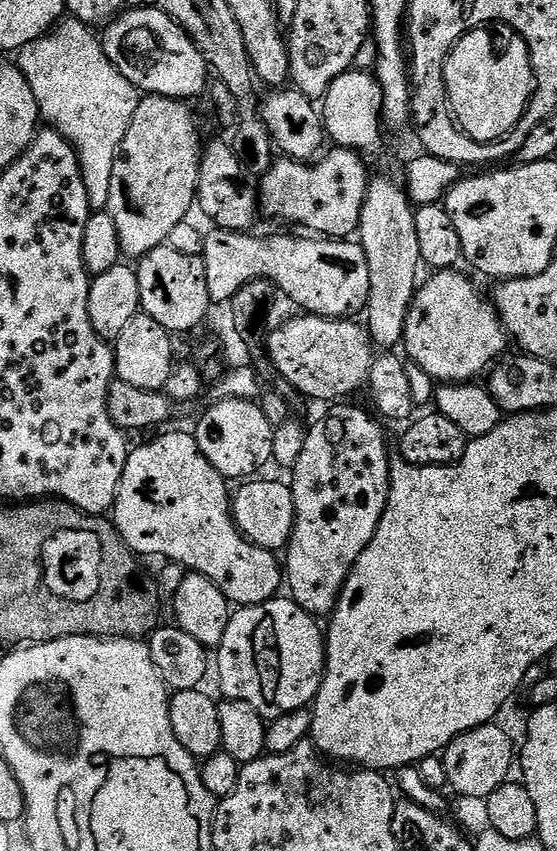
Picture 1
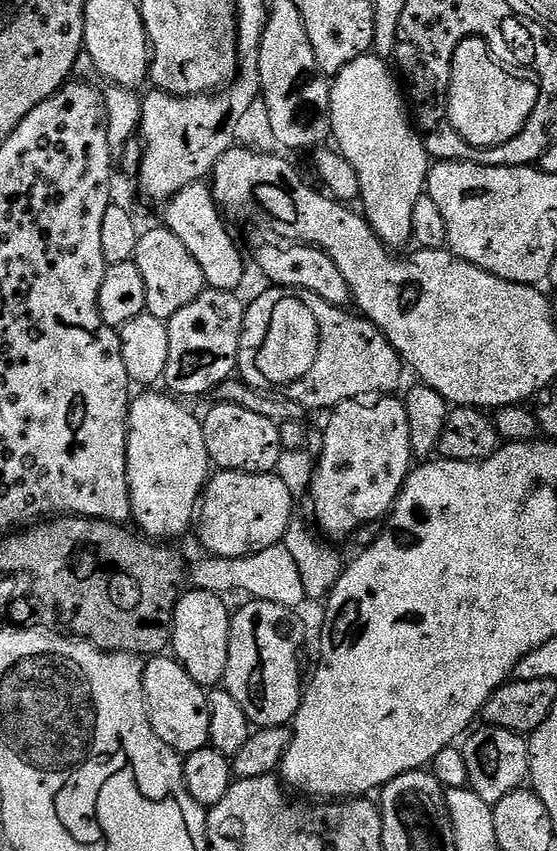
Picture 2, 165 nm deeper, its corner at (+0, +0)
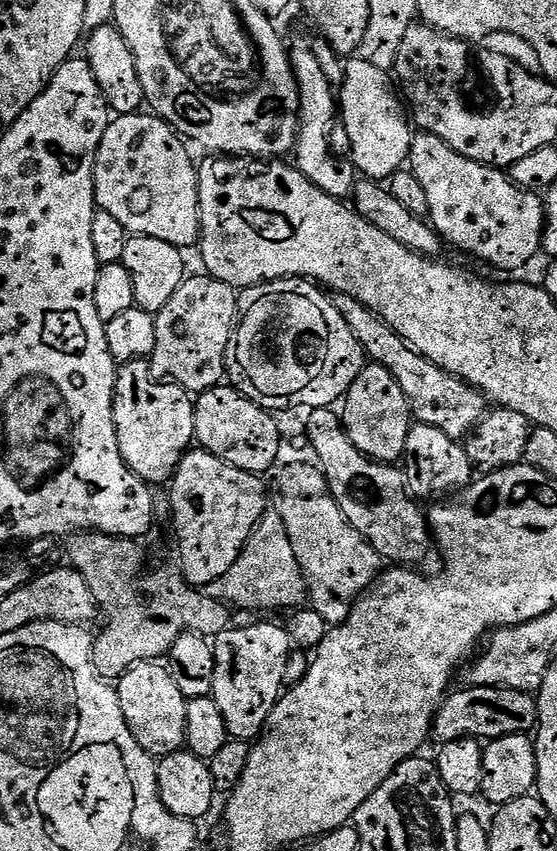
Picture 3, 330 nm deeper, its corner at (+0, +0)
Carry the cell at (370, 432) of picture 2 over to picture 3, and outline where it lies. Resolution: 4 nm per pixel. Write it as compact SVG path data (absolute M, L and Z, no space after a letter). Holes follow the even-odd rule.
M375 362L369 365L369 368L361 367L355 373L348 395L343 397L342 420L358 451L372 460L396 462L400 455L409 451L414 429L412 404L408 401L406 390L388 368Z

